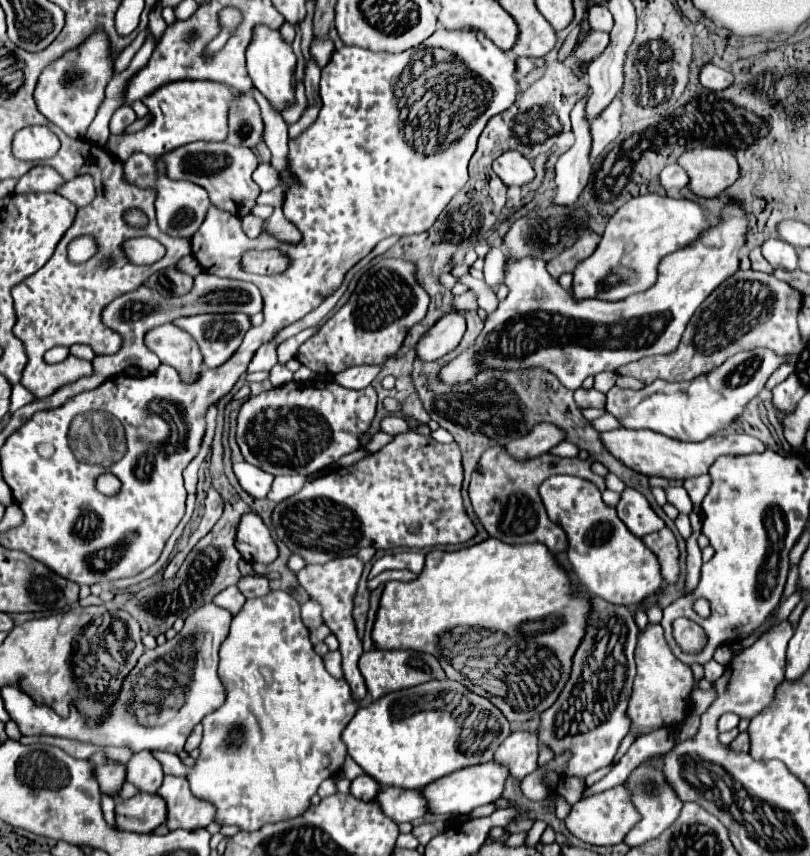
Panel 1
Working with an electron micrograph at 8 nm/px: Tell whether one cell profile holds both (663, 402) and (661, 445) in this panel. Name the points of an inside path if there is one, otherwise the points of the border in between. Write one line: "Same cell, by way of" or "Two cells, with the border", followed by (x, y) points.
Two cells, with the border (621, 428), (655, 431), (670, 437), (670, 439), (676, 439), (676, 441), (692, 443), (702, 442), (720, 434)

